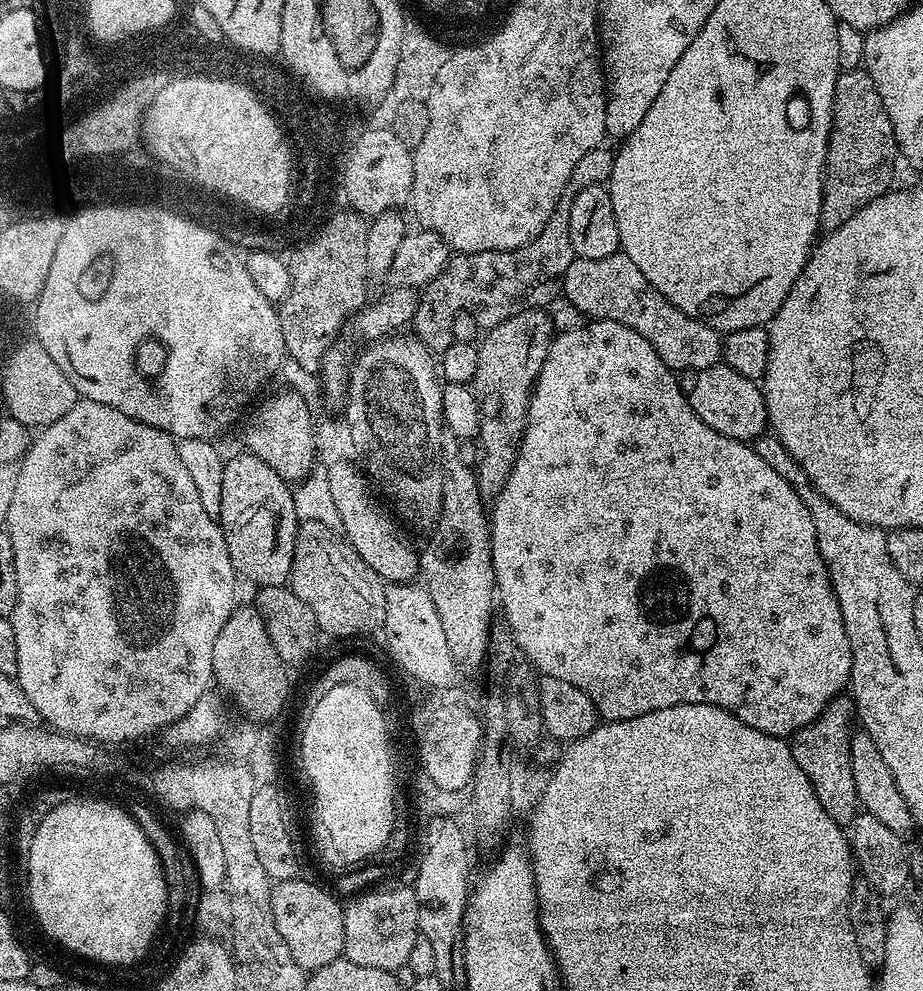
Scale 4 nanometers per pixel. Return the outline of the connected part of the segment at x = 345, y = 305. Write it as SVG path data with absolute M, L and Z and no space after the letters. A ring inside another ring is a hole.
M358 212L337 217L312 244L293 247L291 253L287 253L290 288L278 304L282 342L287 359L313 374L319 373L320 362L333 347L332 339L339 334L340 327L347 320L349 323L369 299L368 225L369 221Z

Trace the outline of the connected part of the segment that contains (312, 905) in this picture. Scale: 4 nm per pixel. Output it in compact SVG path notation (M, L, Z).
M304 879L273 883L270 906L274 926L278 926L278 934L282 934L282 942L288 947L288 953L294 958L296 965L305 970L315 970L341 959L344 955L344 904L336 901L326 889Z

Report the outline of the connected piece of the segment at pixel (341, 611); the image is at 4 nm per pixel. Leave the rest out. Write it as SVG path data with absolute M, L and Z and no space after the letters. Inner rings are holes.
M312 520L299 521L296 529L296 541L294 542L294 562L292 563L290 574L288 575L288 584L292 592L294 594L300 593L300 596L302 596L304 600L307 600L310 610L314 610L316 626L320 629L321 633L328 635L329 632L332 636L356 636L359 632L370 631L371 628L379 629L384 623L384 615L386 614L386 599L384 597L385 581L381 580L378 574L374 574L374 570L370 570L370 566L366 566L366 562L362 562L362 558L354 551L347 539L330 525L323 525L322 522L314 522Z

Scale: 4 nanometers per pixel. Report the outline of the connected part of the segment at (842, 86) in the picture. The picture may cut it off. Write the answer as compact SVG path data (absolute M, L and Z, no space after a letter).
M863 67L849 72L841 72L836 83L834 106L832 107L832 131L828 133L828 157L824 163L824 189L822 190L822 210L820 211L820 226L825 233L832 232L846 218L854 218L854 214L866 202L881 196L883 192L893 187L892 175L896 172L898 149L892 118L886 114L882 98L878 94L878 86L874 86L874 78Z

